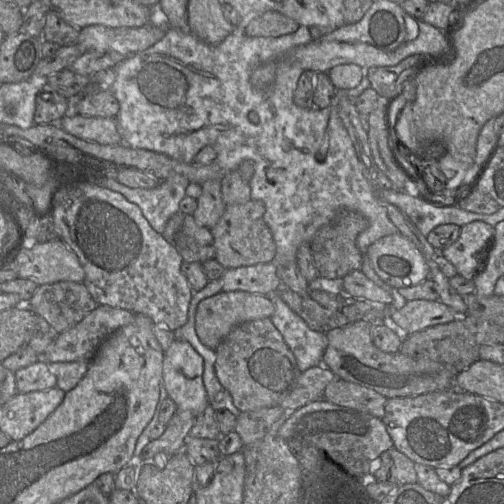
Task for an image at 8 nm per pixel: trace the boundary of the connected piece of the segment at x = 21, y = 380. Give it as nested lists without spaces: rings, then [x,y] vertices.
[[[43,359],[14,373],[18,393],[47,390],[57,384],[56,376],[49,371],[48,363]]]

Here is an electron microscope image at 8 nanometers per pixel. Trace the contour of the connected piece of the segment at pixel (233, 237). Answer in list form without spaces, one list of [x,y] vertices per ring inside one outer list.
[[[249,200],[243,204],[226,205],[218,223],[211,228],[214,238],[215,260],[226,269],[269,263],[276,255],[273,235],[264,221],[263,202]]]

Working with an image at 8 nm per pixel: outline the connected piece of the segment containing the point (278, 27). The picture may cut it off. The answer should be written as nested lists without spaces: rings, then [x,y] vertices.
[[[266,11],[252,19],[245,32],[252,37],[279,37],[294,33],[299,26],[295,20],[280,12]]]

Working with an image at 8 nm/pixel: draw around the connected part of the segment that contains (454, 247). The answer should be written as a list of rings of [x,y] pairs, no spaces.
[[[473,221],[461,227],[458,239],[440,253],[451,262],[457,274],[474,279],[482,269],[486,246],[493,241],[494,228],[483,221]]]

